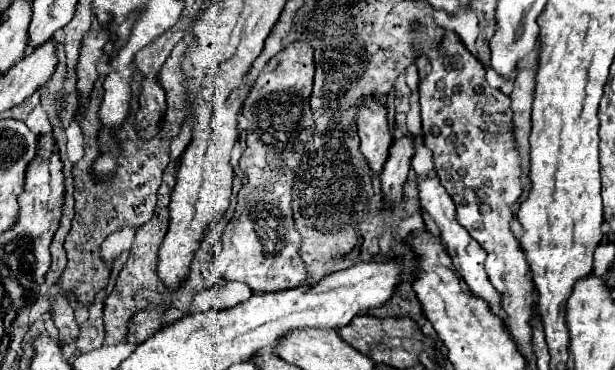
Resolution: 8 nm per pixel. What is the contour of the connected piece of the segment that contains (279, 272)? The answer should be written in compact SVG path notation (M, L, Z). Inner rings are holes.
M294 42L290 46L286 46L284 50L280 50L274 58L270 58L270 62L264 66L264 72L260 74L260 78L256 80L256 84L250 88L250 94L246 96L244 100L244 110L242 112L246 118L248 118L248 128L246 128L246 144L248 148L244 150L242 158L240 158L240 168L244 170L246 178L248 178L248 188L246 184L240 188L238 192L238 204L236 204L236 210L234 210L234 216L232 220L226 224L224 228L224 234L222 234L222 252L218 254L218 270L222 274L224 280L240 280L240 282L246 282L254 292L276 292L276 290L286 290L286 288L294 288L298 286L302 280L308 280L308 272L304 268L304 262L300 260L300 234L296 230L296 224L294 224L294 218L292 218L292 186L294 186L294 174L296 174L296 166L300 166L302 162L302 156L306 154L306 144L312 140L314 136L314 120L312 120L312 110L310 110L310 94L312 94L312 84L314 84L314 70L316 70L316 64L314 64L314 52L312 52L312 46L306 44L306 42Z

